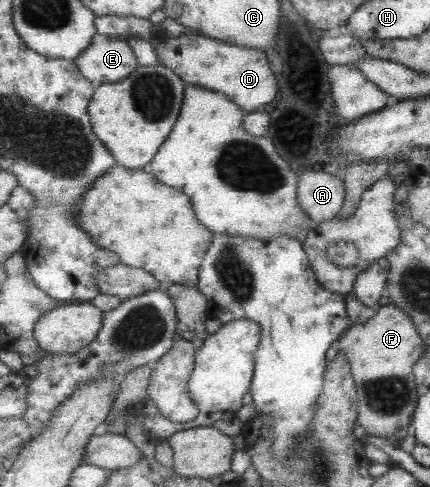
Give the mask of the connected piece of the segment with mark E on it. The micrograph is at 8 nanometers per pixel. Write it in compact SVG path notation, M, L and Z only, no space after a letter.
M105 34L95 36L93 44L75 61L96 88L124 81L139 66L128 41Z

